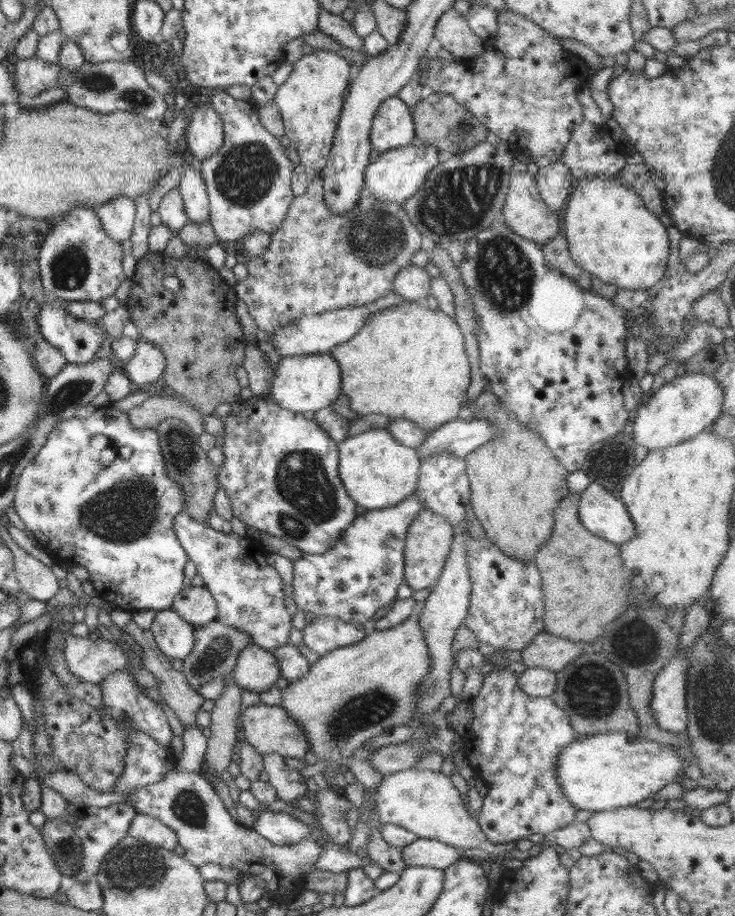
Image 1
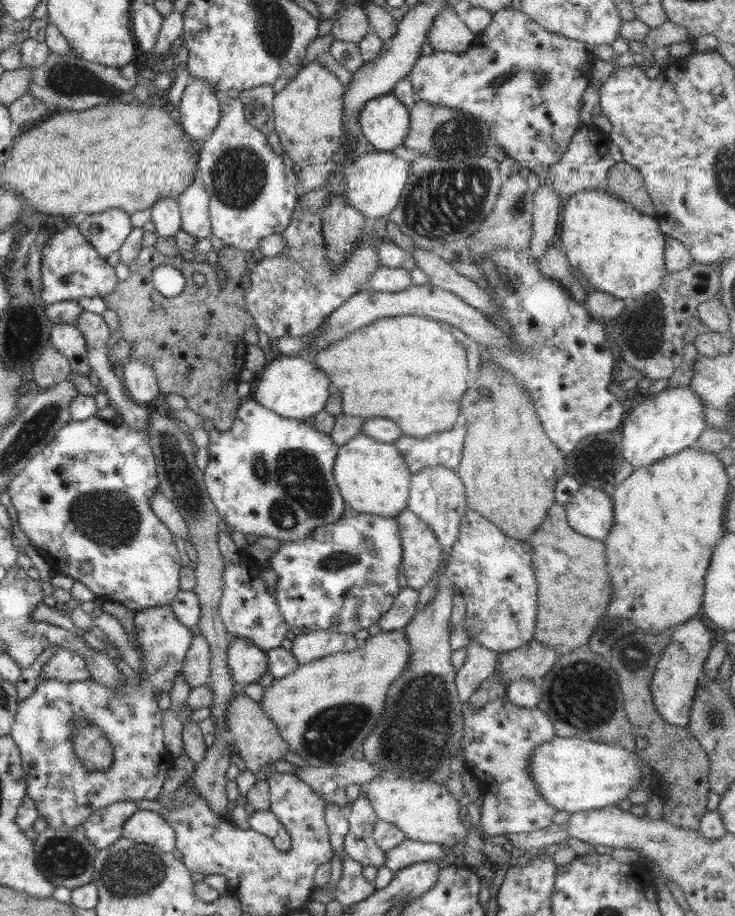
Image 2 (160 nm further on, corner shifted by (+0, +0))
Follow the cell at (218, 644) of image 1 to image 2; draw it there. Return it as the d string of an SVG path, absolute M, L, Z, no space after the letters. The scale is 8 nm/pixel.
M201 635L193 637L181 673L186 677L186 682L191 688L201 685L208 686L211 683L208 664L210 658L209 644L207 644L206 639Z

